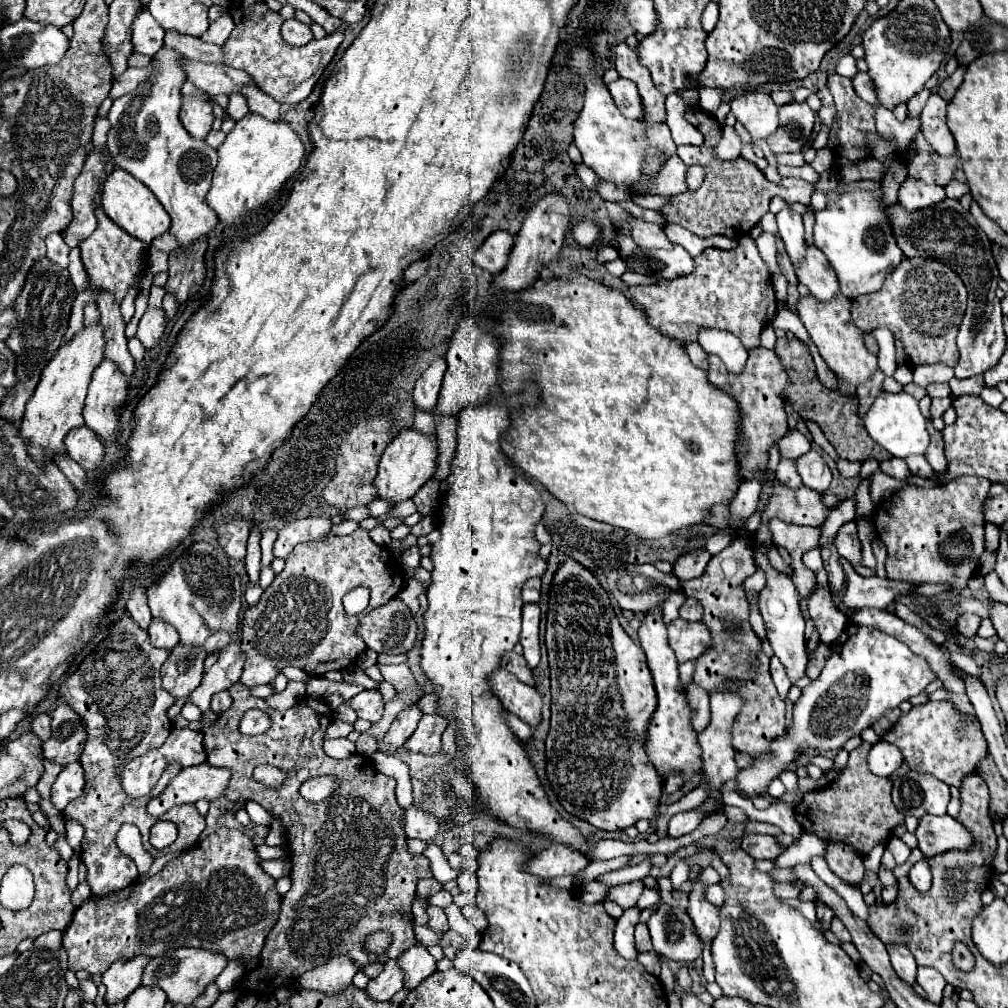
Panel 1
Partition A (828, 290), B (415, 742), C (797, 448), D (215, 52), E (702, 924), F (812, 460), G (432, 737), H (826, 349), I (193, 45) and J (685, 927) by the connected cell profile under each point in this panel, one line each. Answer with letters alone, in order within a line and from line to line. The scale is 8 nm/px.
A
B G
C
D I
E
F
H
J

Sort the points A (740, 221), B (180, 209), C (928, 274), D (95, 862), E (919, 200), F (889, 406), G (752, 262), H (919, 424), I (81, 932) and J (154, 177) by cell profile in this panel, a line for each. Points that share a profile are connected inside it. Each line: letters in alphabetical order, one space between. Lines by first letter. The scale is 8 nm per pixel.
A
B J
C
D
E
F H
G
I

